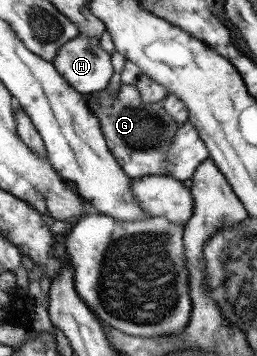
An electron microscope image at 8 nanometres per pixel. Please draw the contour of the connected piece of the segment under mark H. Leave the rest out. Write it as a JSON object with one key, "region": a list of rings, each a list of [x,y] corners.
{"region":[[[77,35],[62,44],[53,62],[58,75],[81,95],[106,89],[113,74],[110,55],[101,50],[98,39]]]}

